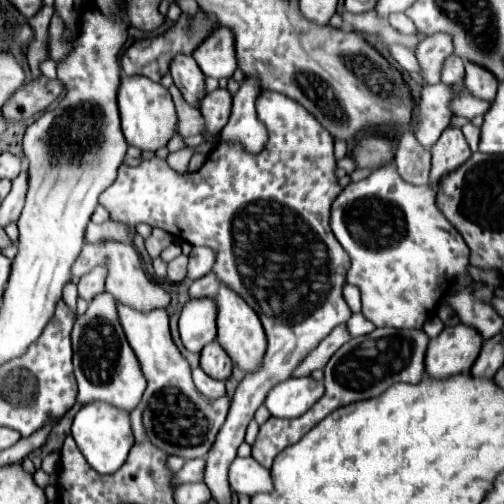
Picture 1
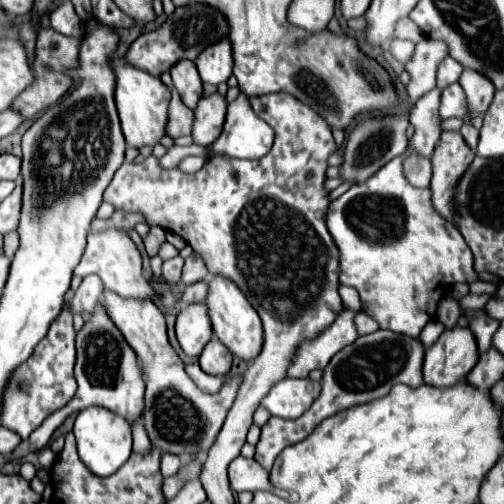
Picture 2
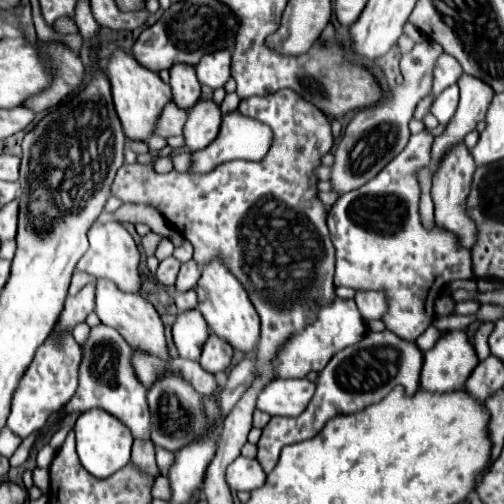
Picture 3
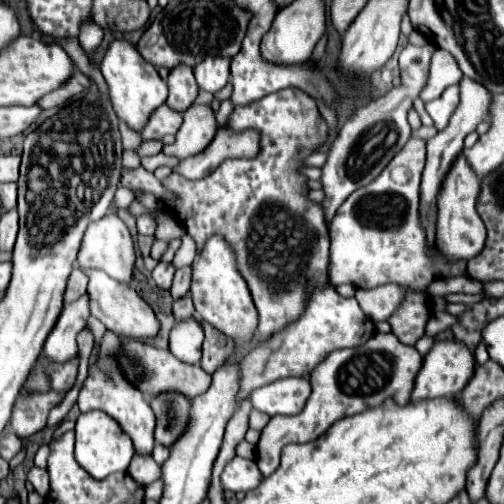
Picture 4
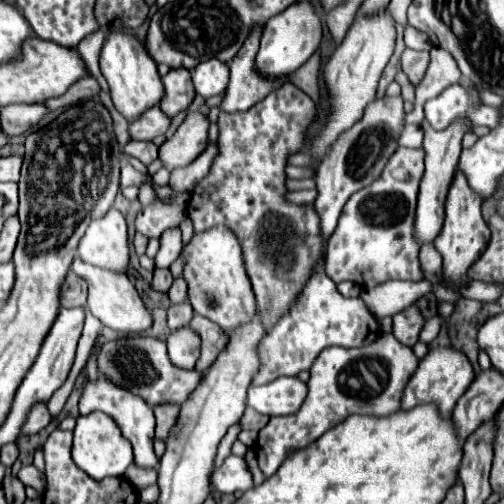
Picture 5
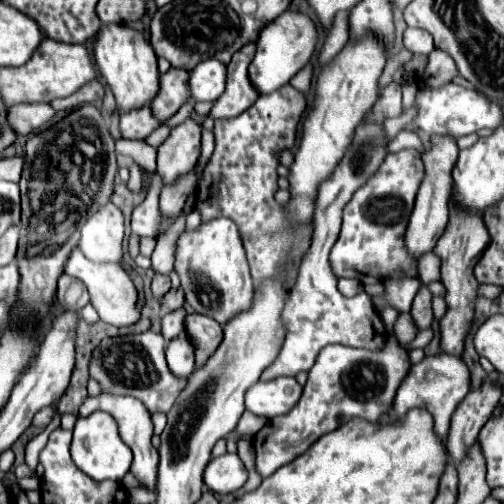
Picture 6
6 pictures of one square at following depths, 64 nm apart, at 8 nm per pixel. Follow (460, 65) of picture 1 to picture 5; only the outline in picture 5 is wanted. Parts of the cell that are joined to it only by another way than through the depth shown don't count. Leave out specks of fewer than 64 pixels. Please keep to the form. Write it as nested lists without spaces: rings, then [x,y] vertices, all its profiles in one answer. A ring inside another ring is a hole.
[[[432,48],[428,72],[426,72],[424,80],[420,82],[420,86],[416,88],[414,112],[410,112],[406,116],[406,124],[418,124],[420,126],[424,120],[424,114],[422,114],[424,102],[430,98],[436,98],[444,88],[456,84],[458,80],[460,80],[460,70],[456,66],[456,60],[452,60],[452,56],[446,50]]]

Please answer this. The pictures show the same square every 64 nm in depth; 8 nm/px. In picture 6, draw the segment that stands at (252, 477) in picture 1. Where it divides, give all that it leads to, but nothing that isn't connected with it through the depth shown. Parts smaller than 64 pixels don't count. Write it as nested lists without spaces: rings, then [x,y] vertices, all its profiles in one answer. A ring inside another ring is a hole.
[[[224,454],[220,458],[212,458],[204,472],[204,482],[212,492],[230,494],[240,490],[248,480],[248,470],[244,468],[238,454]]]

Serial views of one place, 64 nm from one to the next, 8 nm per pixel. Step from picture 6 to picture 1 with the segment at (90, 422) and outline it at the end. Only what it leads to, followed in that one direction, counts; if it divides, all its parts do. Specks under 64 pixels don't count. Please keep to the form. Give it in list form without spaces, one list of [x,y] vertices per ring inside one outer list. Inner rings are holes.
[[[98,400],[92,404],[84,404],[80,408],[80,412],[74,416],[72,436],[74,436],[80,452],[88,460],[88,464],[100,474],[116,472],[126,462],[130,448],[134,446],[134,434],[130,428],[130,414],[120,412],[120,408],[112,408],[112,404],[104,404]]]

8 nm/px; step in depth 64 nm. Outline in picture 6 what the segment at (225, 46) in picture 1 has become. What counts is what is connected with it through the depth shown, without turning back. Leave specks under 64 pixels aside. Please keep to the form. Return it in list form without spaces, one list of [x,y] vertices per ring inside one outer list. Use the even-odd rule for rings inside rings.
[[[216,58],[200,62],[190,72],[190,90],[194,100],[218,100],[226,86],[226,66]]]

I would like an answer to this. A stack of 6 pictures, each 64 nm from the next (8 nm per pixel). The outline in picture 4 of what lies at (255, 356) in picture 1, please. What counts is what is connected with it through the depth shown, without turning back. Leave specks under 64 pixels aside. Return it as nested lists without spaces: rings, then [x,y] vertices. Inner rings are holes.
[[[220,236],[208,238],[202,254],[192,264],[192,288],[190,296],[194,300],[196,312],[202,316],[204,322],[212,324],[216,330],[224,332],[224,336],[240,342],[250,342],[258,328],[258,312],[254,308],[250,290],[242,280],[236,258],[228,242]]]

